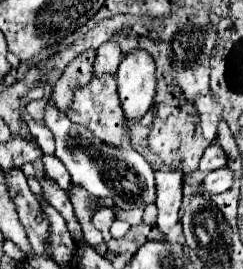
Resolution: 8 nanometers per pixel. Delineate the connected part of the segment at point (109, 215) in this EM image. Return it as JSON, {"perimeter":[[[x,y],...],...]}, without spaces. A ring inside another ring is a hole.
{"perimeter":[[[103,208],[94,215],[94,227],[102,231],[104,243],[108,243],[112,239],[110,237],[110,225],[114,219],[116,219],[114,209]]]}

